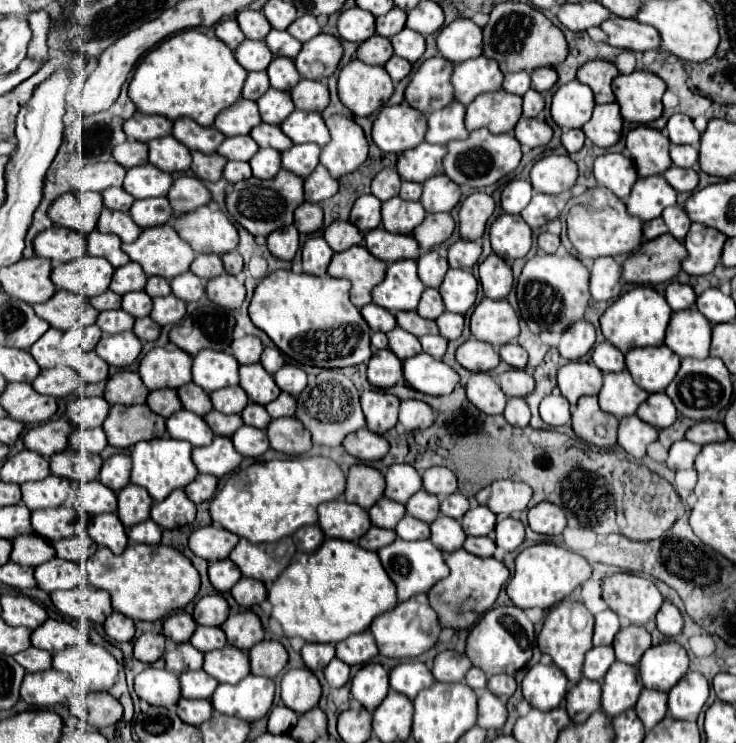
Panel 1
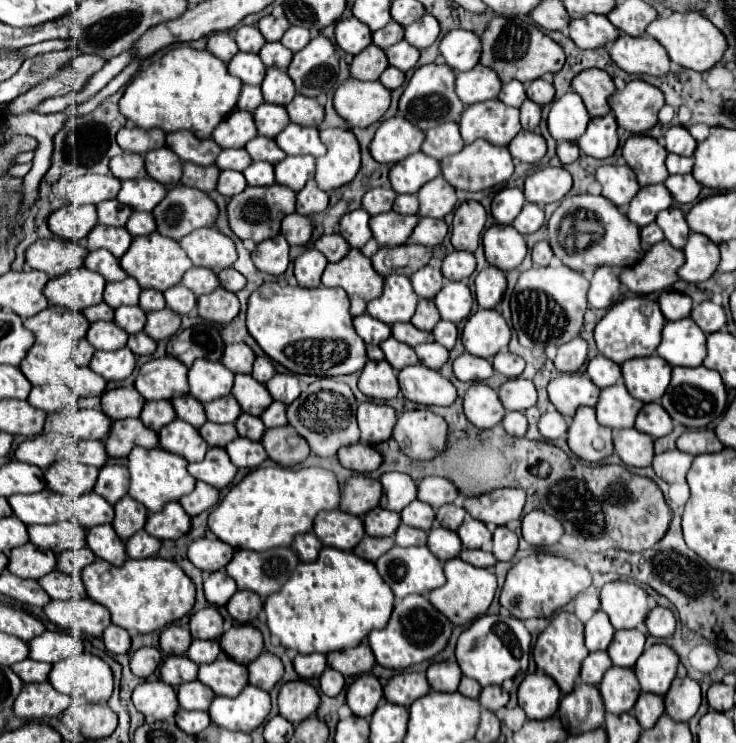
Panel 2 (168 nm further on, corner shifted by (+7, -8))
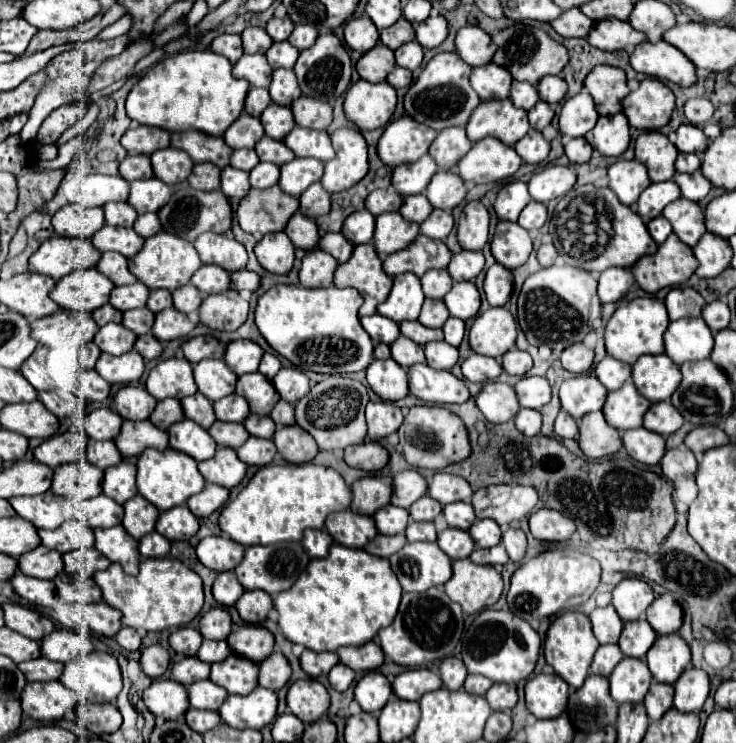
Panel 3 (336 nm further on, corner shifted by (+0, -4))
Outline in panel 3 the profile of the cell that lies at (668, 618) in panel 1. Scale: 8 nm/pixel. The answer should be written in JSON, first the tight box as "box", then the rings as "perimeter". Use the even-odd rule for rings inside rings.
{"box":[646,592,682,634],"perimeter":[[[670,592],[660,594],[648,606],[646,616],[648,616],[646,620],[656,630],[656,634],[672,634],[672,632],[678,632],[682,626],[682,608]]]}

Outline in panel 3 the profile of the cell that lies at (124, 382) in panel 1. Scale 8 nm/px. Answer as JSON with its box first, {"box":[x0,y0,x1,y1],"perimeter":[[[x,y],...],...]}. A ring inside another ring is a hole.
{"box":[114,384,158,420],"perimeter":[[[128,384],[122,386],[118,390],[118,394],[114,396],[114,406],[116,412],[124,418],[124,420],[148,420],[150,414],[154,412],[158,400],[154,400],[146,388]]]}

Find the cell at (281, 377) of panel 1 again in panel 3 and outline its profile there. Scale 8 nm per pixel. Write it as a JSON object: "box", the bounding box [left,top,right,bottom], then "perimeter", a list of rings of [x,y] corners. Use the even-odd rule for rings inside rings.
{"box":[272,368,310,402],"perimeter":[[[282,368],[272,384],[276,386],[276,390],[280,392],[280,398],[286,402],[298,402],[300,398],[304,398],[310,392],[308,386],[308,376],[304,372],[300,372],[298,368]]]}

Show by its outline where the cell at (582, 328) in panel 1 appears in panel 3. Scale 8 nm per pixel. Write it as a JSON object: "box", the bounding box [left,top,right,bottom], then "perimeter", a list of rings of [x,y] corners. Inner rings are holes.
{"box":[562,344,594,374],"perimeter":[[[572,344],[562,352],[562,366],[572,374],[584,374],[590,370],[594,360],[594,350],[586,348],[584,344]]]}

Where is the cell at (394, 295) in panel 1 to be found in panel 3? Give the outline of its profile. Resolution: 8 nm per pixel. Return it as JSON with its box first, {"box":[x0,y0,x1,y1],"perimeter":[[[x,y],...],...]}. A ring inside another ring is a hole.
{"box":[378,274,424,322],"perimeter":[[[400,274],[394,278],[394,286],[384,304],[378,306],[378,314],[392,318],[394,322],[418,320],[424,294],[420,288],[420,278],[416,274]]]}

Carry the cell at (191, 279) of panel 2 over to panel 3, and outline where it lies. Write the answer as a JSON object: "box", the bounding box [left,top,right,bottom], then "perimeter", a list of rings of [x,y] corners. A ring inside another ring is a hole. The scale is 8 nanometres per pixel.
{"box":[192,264,230,294],"perimeter":[[[202,264],[202,268],[192,276],[192,284],[202,294],[220,294],[230,288],[230,274],[216,264]]]}

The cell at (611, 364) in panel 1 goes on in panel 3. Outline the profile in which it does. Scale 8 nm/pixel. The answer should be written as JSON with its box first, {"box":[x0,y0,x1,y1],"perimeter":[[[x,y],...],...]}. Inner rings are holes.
{"box":[594,356,632,390],"perimeter":[[[606,356],[604,360],[600,360],[594,368],[596,372],[596,378],[606,386],[606,390],[616,390],[620,388],[632,374],[632,368],[630,364],[624,364],[612,356]]]}

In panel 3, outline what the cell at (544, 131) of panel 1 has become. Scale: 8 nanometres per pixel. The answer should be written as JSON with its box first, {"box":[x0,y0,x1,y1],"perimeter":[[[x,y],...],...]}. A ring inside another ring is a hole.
{"box":[516,130,550,164],"perimeter":[[[530,130],[522,140],[516,142],[516,152],[526,164],[540,164],[550,152],[550,142],[538,130]]]}

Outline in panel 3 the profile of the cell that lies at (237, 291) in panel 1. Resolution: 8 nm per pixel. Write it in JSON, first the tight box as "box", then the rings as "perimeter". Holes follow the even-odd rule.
{"box":[198,290,248,332],"perimeter":[[[228,290],[222,294],[210,294],[204,298],[198,318],[204,326],[212,330],[232,332],[246,322],[248,302],[240,298],[236,290]]]}

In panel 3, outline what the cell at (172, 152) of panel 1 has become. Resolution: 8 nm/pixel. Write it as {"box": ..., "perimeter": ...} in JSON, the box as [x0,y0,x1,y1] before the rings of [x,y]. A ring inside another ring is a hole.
{"box":[150,148,194,184],"perimeter":[[[176,148],[158,150],[150,156],[150,160],[152,160],[154,176],[158,180],[164,180],[166,184],[184,182],[188,178],[188,174],[192,172],[192,166],[194,166],[190,156],[182,150],[176,150]]]}

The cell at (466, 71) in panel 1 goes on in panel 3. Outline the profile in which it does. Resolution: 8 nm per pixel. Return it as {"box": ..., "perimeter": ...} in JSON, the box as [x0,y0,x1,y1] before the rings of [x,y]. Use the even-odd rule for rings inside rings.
{"box":[470,62,512,100],"perimeter":[[[488,62],[484,66],[474,68],[470,82],[480,100],[504,100],[510,96],[512,76],[506,68]]]}

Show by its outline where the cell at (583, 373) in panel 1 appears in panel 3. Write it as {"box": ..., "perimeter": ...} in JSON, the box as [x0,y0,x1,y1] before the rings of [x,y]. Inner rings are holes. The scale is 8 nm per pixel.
{"box":[560,374,606,420],"perimeter":[[[580,374],[576,378],[564,380],[560,386],[562,408],[574,420],[580,420],[588,412],[602,410],[606,394],[606,388],[598,382],[594,374]]]}

